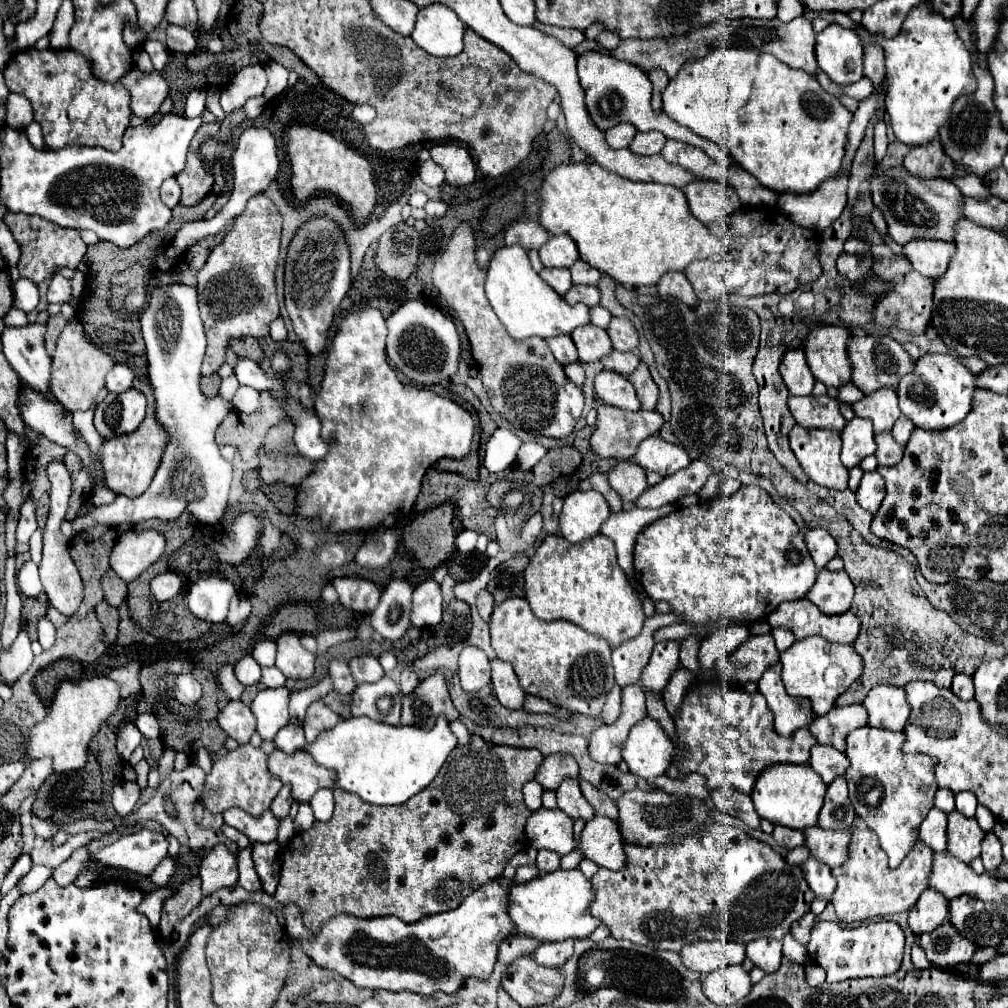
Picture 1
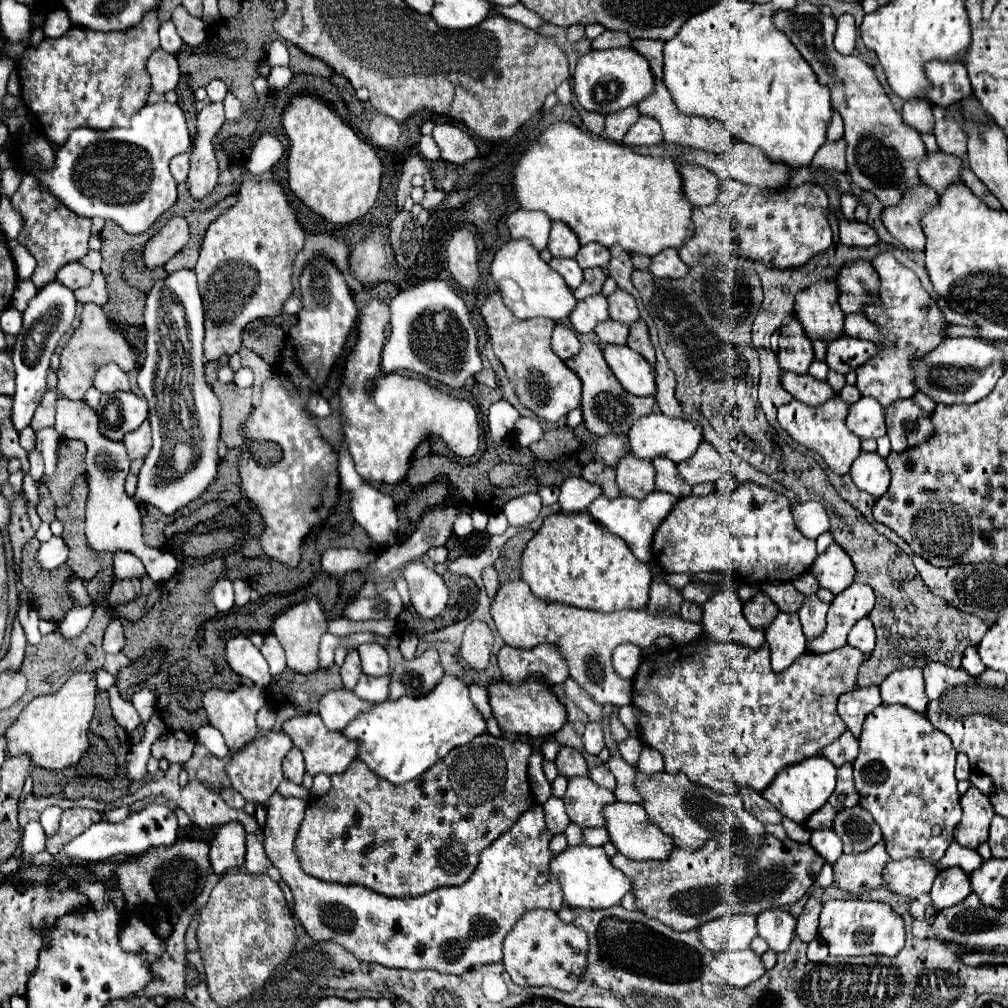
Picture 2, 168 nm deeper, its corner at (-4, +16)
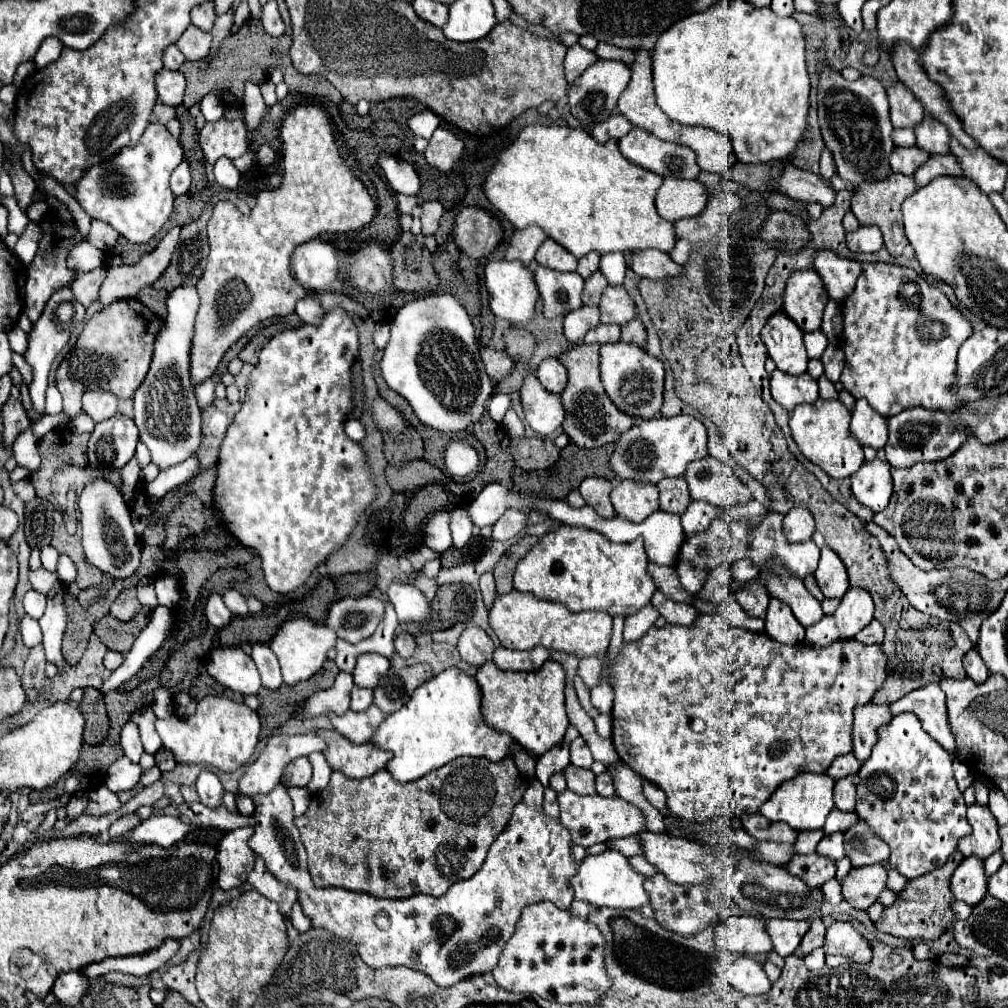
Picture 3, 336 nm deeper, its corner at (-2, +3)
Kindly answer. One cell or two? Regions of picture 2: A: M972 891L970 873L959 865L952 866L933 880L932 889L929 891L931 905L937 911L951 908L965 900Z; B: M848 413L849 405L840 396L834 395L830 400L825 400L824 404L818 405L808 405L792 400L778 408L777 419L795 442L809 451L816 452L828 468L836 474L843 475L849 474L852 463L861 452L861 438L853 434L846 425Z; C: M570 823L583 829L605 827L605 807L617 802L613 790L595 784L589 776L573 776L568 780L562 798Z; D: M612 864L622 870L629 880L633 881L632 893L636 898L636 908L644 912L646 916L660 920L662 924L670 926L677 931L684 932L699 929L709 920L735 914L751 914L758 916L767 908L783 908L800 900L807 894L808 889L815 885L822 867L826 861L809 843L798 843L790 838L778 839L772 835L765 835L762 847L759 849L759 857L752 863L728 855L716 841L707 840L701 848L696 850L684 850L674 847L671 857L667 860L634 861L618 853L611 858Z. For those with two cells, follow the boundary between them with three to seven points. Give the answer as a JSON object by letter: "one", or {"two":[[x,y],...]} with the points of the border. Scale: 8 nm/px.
{"A":"one","B":"one","C":"one","D":"one"}

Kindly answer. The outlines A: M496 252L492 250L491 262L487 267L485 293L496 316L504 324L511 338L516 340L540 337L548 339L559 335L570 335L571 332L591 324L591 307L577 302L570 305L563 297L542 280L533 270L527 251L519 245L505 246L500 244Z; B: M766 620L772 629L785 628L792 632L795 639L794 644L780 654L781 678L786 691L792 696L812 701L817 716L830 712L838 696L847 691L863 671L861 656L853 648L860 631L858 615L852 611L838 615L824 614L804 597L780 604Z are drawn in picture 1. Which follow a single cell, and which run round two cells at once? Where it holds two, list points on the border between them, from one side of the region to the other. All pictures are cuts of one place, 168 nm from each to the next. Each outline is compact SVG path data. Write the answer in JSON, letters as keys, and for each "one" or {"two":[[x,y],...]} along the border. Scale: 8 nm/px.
{"A":"one","B":{"two":[[795,641],[818,635],[829,641],[852,645]]}}

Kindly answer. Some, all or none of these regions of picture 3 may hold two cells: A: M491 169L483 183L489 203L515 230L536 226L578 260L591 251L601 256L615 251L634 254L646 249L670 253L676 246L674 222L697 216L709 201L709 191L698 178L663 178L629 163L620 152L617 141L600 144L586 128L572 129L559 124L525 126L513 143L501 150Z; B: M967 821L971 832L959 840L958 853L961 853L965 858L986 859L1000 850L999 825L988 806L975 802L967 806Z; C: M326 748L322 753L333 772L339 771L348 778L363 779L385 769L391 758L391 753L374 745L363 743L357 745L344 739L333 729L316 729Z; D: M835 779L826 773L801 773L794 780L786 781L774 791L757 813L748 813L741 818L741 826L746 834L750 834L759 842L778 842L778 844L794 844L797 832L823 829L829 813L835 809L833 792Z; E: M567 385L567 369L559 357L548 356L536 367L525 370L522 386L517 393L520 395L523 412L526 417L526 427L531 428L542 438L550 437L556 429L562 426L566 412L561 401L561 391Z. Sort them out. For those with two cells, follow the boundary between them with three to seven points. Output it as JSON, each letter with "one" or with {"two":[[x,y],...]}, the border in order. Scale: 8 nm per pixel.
{"A":{"two":[[664,178],[655,194],[654,205],[655,209],[662,216],[673,222]]},"B":"one","C":"one","D":{"two":[[758,813],[763,814],[770,820],[786,822],[796,832]]},"E":{"two":[[536,367],[535,376],[543,386],[548,391],[560,394]]}}

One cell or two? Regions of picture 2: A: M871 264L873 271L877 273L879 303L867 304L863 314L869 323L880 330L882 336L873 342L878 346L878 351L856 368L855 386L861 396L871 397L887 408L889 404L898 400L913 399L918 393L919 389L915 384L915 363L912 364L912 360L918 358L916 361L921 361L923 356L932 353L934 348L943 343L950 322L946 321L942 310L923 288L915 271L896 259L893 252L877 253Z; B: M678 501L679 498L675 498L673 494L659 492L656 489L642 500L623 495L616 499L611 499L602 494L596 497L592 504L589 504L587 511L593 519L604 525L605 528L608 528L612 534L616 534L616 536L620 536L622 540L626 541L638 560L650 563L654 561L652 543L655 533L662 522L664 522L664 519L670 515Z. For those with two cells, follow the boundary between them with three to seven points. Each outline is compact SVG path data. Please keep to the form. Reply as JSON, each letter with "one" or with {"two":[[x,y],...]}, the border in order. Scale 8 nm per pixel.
{"A":"one","B":"one"}

